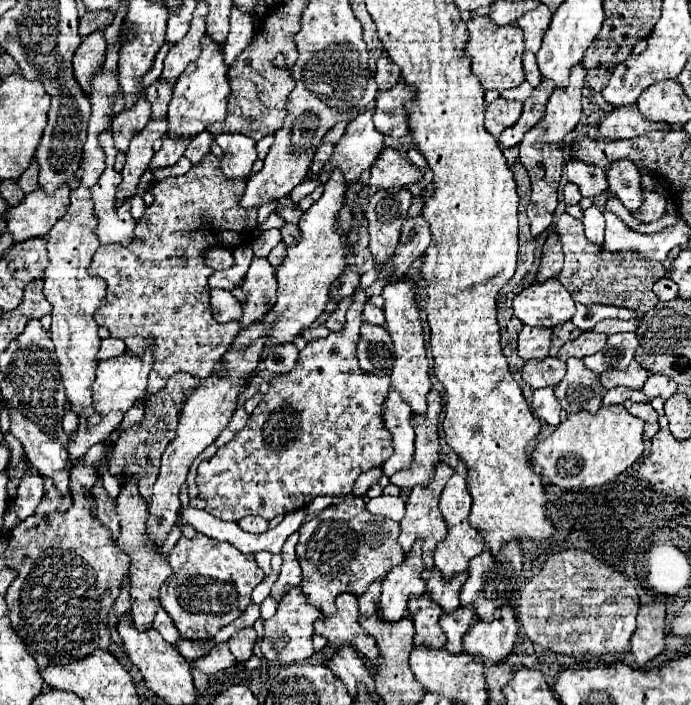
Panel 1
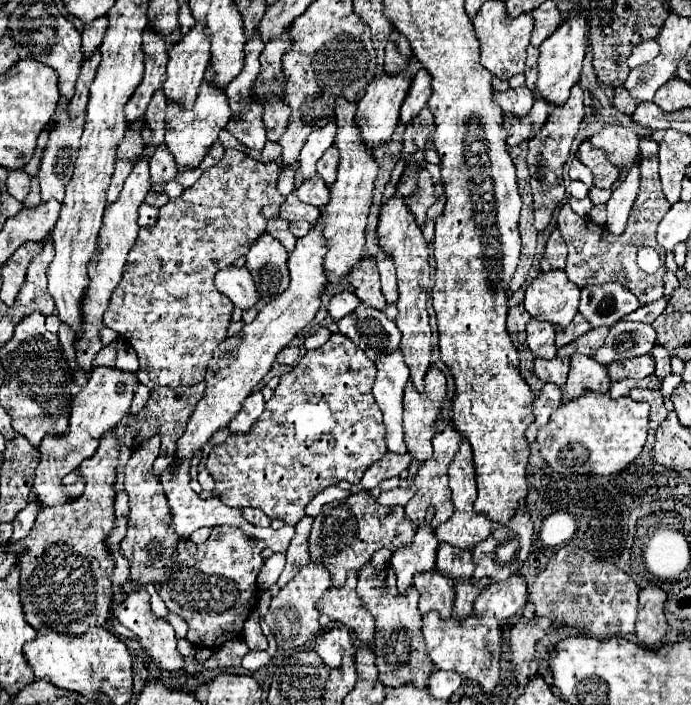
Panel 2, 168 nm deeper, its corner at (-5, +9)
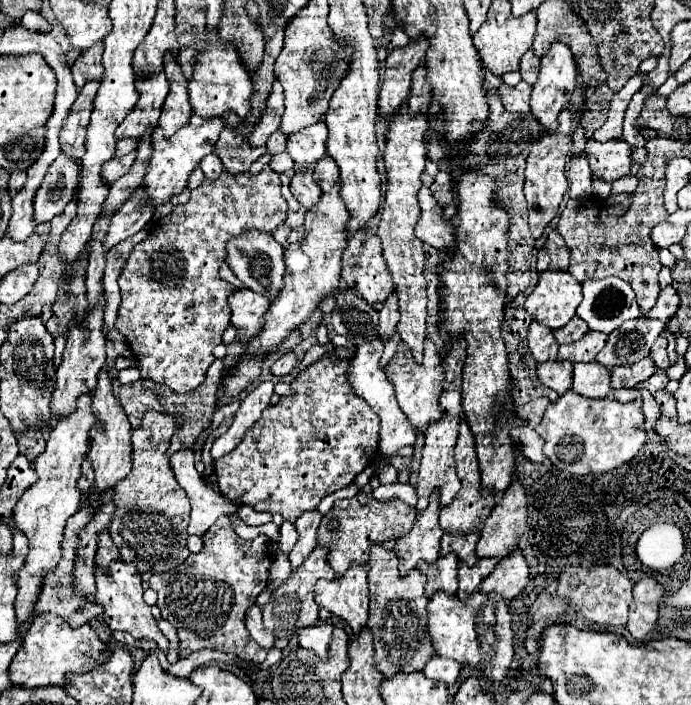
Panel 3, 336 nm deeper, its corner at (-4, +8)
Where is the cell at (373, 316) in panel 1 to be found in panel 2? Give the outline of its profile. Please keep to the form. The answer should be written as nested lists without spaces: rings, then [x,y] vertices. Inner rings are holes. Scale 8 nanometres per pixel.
[[[364,257],[358,267],[354,267],[348,275],[350,285],[354,285],[356,295],[362,299],[364,305],[374,307],[374,309],[384,309],[386,299],[380,289],[380,279],[378,279],[378,269],[376,261],[372,257]]]

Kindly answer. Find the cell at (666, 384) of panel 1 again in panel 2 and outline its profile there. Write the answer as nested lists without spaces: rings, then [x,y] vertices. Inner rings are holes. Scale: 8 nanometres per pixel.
[[[656,343],[652,348],[651,355],[656,359],[656,371],[654,371],[654,375],[656,375],[658,379],[664,379],[666,375],[672,373],[672,371],[670,371],[670,354],[662,345]]]

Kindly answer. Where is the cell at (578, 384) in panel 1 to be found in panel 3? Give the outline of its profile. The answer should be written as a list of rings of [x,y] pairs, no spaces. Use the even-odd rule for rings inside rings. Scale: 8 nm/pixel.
[[[591,362],[591,364],[575,364],[573,376],[573,392],[579,392],[587,398],[607,398],[611,390],[611,374],[605,366]]]

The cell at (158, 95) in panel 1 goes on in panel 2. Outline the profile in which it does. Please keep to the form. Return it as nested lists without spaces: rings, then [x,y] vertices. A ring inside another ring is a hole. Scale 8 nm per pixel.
[[[158,89],[154,95],[152,95],[152,101],[150,101],[150,105],[148,105],[148,109],[146,109],[146,123],[148,123],[148,127],[154,131],[154,141],[150,143],[150,145],[146,145],[146,153],[148,153],[148,157],[154,153],[154,149],[164,141],[164,129],[166,129],[166,123],[164,123],[164,111],[166,111],[166,103],[168,103],[168,99],[166,99],[166,95],[164,95],[164,91],[162,89]]]

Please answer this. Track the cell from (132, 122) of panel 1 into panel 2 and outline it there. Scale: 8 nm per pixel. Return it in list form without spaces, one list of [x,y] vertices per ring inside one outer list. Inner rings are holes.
[[[140,117],[140,121],[132,121],[128,125],[128,131],[116,149],[118,159],[130,159],[132,161],[144,151],[144,141],[142,141],[142,129],[144,127],[146,127],[144,117]]]

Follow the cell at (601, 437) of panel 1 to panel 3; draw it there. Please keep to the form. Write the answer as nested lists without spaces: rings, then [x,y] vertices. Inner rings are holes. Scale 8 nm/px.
[[[573,390],[565,392],[557,398],[557,402],[547,406],[537,432],[545,440],[545,456],[559,470],[571,472],[575,476],[602,474],[614,470],[617,466],[629,462],[647,440],[639,398],[621,404],[613,398],[591,400],[581,394],[575,394]]]

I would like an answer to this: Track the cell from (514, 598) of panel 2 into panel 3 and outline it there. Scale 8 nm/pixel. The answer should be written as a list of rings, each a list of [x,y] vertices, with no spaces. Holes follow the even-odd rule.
[[[513,550],[503,560],[499,560],[495,570],[481,582],[479,590],[497,592],[507,600],[513,600],[525,588],[527,578],[529,578],[527,562],[521,550]]]

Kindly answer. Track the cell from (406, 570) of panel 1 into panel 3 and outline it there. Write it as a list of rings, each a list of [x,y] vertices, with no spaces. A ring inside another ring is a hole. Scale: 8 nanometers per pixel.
[[[433,490],[429,506],[417,516],[413,528],[401,534],[395,544],[395,556],[399,560],[401,574],[407,574],[419,560],[435,562],[439,558],[439,540],[443,530],[439,526],[439,490]]]

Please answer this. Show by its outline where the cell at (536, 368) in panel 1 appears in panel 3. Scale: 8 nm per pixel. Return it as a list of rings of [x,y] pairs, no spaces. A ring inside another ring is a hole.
[[[549,360],[537,366],[537,374],[547,388],[565,394],[573,382],[573,364],[569,360]]]

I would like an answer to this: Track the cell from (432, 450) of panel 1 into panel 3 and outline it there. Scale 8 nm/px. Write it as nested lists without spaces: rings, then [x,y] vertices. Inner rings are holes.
[[[399,342],[395,356],[391,358],[391,362],[385,366],[387,370],[387,378],[391,380],[393,388],[395,388],[395,396],[397,402],[401,406],[401,410],[407,414],[407,418],[411,420],[411,424],[415,428],[427,428],[427,422],[433,422],[435,418],[439,418],[439,394],[441,394],[441,384],[443,384],[443,368],[441,368],[441,356],[435,348],[435,344],[431,346],[431,342],[425,342],[425,356],[423,362],[415,362],[411,356],[411,350],[407,350],[405,342]]]

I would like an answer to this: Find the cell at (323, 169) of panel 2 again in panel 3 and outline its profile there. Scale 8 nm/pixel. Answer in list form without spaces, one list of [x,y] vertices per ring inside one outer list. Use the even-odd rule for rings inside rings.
[[[323,156],[315,164],[313,178],[319,184],[323,194],[321,194],[319,202],[305,214],[305,238],[297,244],[291,244],[285,252],[283,290],[279,292],[277,300],[271,302],[271,306],[265,314],[263,332],[247,344],[251,354],[243,354],[243,362],[239,362],[239,370],[235,370],[235,376],[227,376],[227,382],[221,382],[219,400],[229,402],[229,400],[237,398],[243,388],[253,384],[261,372],[261,364],[265,358],[263,350],[279,346],[279,342],[283,342],[287,338],[287,334],[291,334],[291,330],[297,330],[301,324],[305,324],[305,320],[317,310],[317,304],[325,296],[333,294],[339,288],[341,256],[343,256],[343,250],[347,248],[347,222],[349,222],[351,214],[339,196],[341,184],[335,184],[335,182],[339,182],[339,168],[335,166],[333,158]]]

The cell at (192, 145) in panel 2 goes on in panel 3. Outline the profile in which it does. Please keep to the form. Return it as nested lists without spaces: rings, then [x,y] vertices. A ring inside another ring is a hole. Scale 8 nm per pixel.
[[[197,114],[191,116],[191,122],[187,126],[183,126],[181,130],[177,130],[175,136],[165,138],[163,130],[157,126],[151,134],[151,144],[153,144],[153,154],[147,166],[147,174],[143,178],[143,188],[147,192],[147,206],[157,208],[165,202],[169,202],[175,194],[181,194],[187,186],[187,178],[189,174],[199,166],[201,158],[205,158],[207,154],[213,152],[215,142],[219,140],[221,130],[225,128],[223,122],[219,122],[219,118],[199,118]]]

